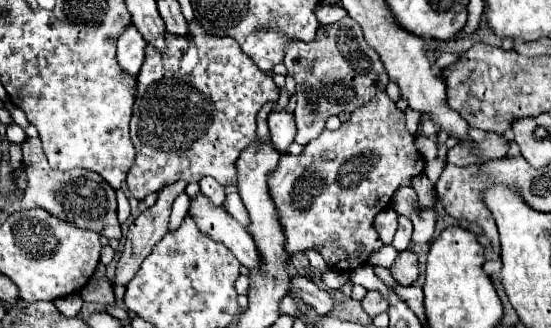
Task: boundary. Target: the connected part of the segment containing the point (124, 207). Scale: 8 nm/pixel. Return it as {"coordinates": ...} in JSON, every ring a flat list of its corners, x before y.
{"coordinates":[[118,189,116,193,118,193,118,221,124,223,130,215,130,203,128,203,128,197,124,195,122,189]]}

